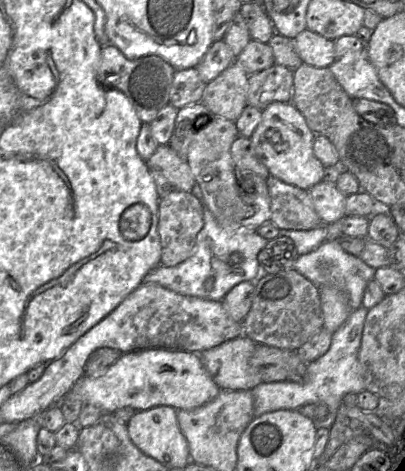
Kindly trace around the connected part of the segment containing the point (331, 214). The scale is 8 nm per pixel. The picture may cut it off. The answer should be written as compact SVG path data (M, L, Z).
M321 181L308 190L322 225L328 225L345 217L346 196L336 184Z

